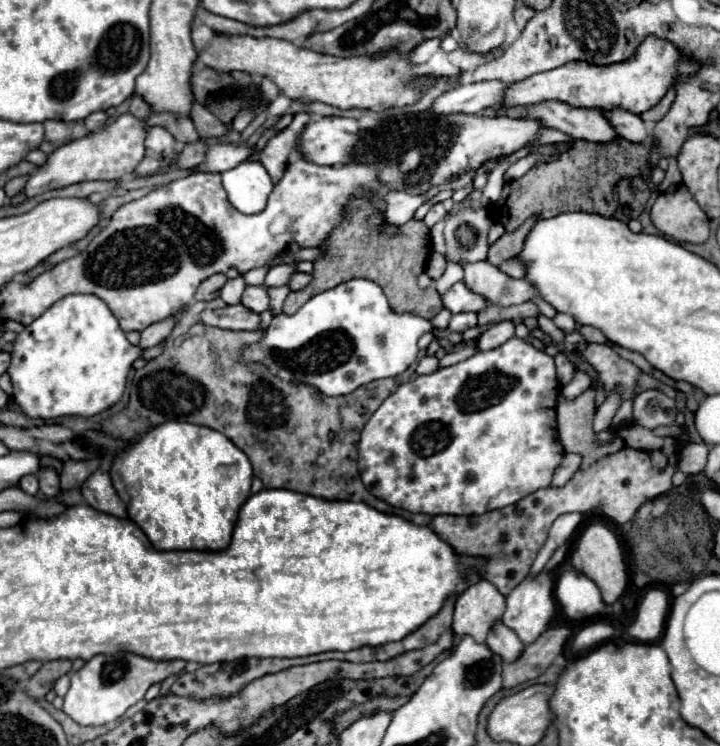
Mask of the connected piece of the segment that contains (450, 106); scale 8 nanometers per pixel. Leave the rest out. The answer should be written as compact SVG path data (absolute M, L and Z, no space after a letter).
M491 80L491 82L477 82L477 84L463 84L443 96L439 96L433 104L435 114L479 114L485 108L499 104L505 98L505 90L509 84Z

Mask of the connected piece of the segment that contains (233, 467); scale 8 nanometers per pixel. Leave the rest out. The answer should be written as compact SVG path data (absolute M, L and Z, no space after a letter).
M165 422L145 432L137 442L127 444L111 464L113 484L129 508L129 518L139 524L157 550L213 550L229 546L233 526L243 502L251 496L251 462L225 434L189 424Z

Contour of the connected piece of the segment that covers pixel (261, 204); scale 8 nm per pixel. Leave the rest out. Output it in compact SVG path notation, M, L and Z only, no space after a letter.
M245 160L221 176L227 198L239 212L257 214L265 208L273 188L271 178L261 162Z

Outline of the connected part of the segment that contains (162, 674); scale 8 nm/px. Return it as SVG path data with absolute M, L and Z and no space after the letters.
M119 652L113 656L93 656L79 672L71 674L71 688L65 694L63 712L71 716L81 726L101 726L111 724L121 718L129 706L143 700L145 692L151 684L163 682L167 676L179 674L185 668L183 660L171 662L155 662L137 654Z

